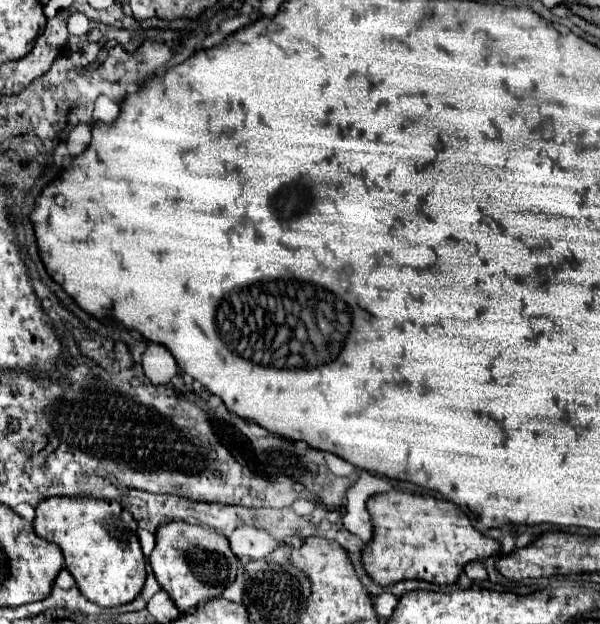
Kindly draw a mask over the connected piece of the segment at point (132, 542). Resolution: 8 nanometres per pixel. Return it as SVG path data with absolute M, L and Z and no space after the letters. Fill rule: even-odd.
M52 496L36 506L34 530L40 538L60 546L66 570L90 602L110 608L128 604L140 594L146 582L146 560L136 536L136 520L120 502Z

